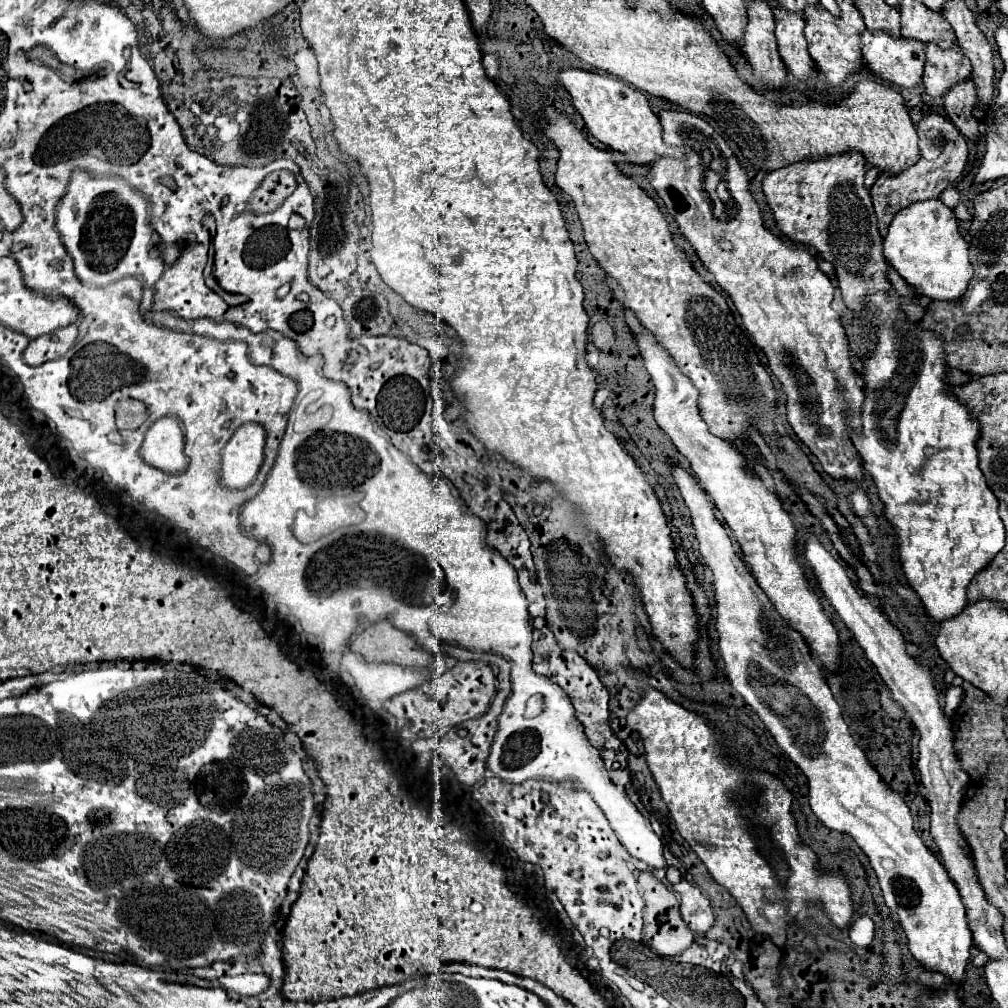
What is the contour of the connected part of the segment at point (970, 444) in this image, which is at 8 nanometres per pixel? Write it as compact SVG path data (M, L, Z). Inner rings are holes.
M894 290L870 296L868 308L872 310L878 344L862 370L866 382L866 402L862 408L864 434L852 434L852 440L864 460L866 472L878 488L884 516L896 532L898 556L908 584L920 596L928 616L944 622L966 608L968 584L1004 548L1004 524L998 516L998 500L978 468L978 424L970 412L958 404L952 392L948 392L948 384L942 380L948 370L946 364L942 364L942 344L938 344L936 336L926 336L920 324L906 318Z

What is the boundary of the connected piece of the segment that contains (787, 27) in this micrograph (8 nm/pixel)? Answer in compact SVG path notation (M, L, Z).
M774 6L772 12L776 18L778 48L786 68L796 80L808 82L816 64L806 50L806 38L804 38L806 20L802 20L802 16L790 16L790 12L782 12L780 6Z

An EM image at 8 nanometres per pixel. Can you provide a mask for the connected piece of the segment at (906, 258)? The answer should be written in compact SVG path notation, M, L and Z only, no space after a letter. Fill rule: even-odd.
M940 200L916 202L898 212L884 238L884 254L908 284L930 300L958 302L974 274L968 260L968 244L958 232L958 220Z

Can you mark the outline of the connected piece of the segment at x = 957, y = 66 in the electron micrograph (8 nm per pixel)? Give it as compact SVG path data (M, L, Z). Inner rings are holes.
M936 44L926 46L926 76L924 88L932 98L944 98L946 92L970 78L972 66L966 56L962 56L962 48L954 46L950 52L942 52Z

